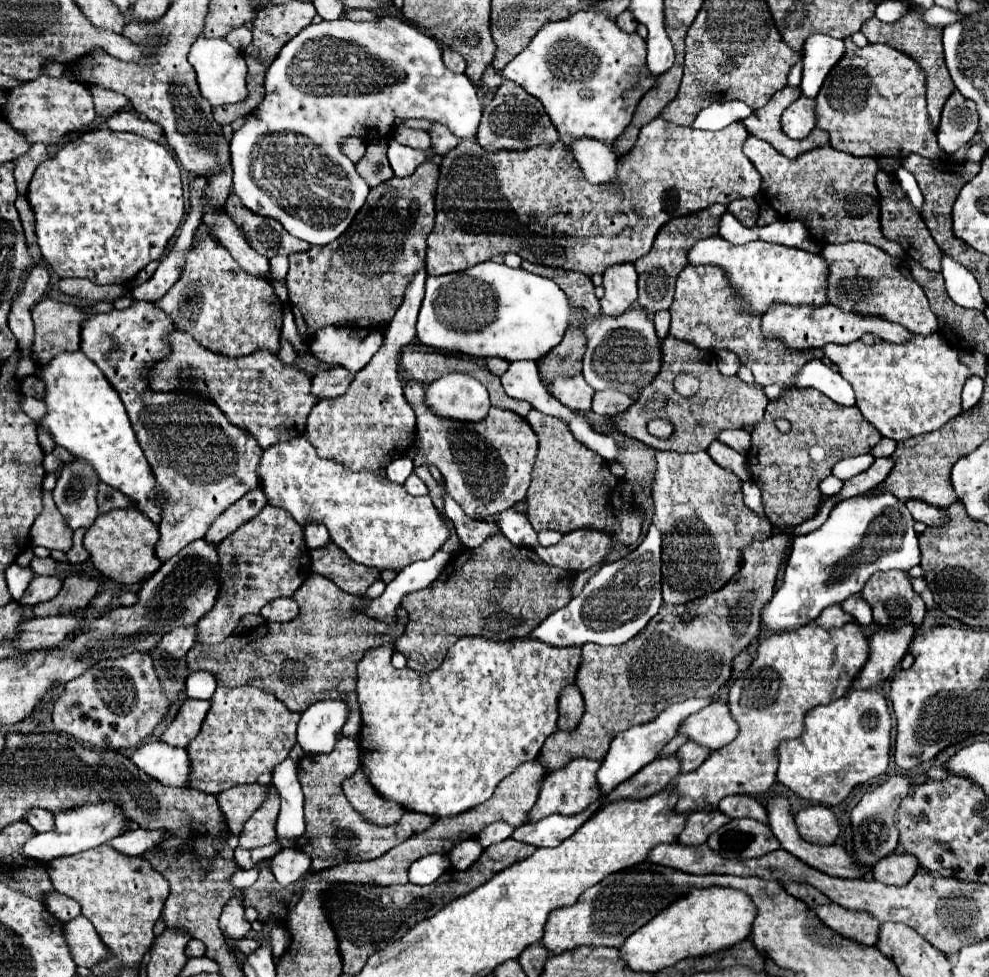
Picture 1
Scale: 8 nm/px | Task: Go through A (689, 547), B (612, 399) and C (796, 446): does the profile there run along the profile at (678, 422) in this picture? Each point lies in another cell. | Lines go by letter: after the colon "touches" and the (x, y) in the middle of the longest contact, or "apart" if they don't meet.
A: touches (680, 452)
B: touches (625, 410)
C: touches (763, 414)

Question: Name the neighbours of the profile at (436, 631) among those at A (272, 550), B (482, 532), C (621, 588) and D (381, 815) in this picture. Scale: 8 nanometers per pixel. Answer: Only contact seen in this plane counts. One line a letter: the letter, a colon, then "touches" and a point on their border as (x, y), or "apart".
A: apart
B: touches (482, 543)
C: touches (550, 614)
D: apart

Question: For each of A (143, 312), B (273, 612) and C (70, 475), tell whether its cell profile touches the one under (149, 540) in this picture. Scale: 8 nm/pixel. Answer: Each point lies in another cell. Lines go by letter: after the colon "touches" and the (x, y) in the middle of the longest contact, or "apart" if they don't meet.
A: touches (157, 542)
B: apart
C: touches (94, 520)

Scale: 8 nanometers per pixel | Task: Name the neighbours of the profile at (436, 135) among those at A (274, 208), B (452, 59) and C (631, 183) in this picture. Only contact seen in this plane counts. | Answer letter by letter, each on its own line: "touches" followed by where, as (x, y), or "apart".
A: touches (447, 128)
B: apart
C: touches (453, 148)

